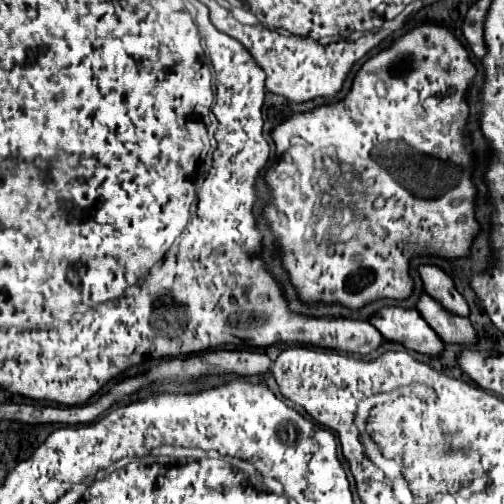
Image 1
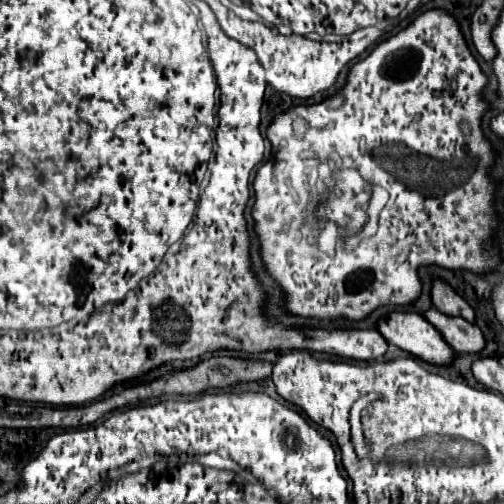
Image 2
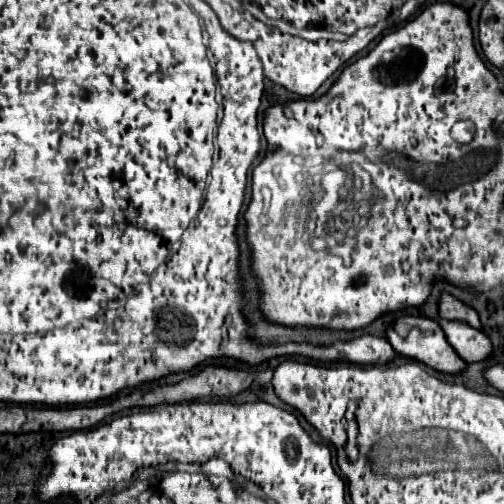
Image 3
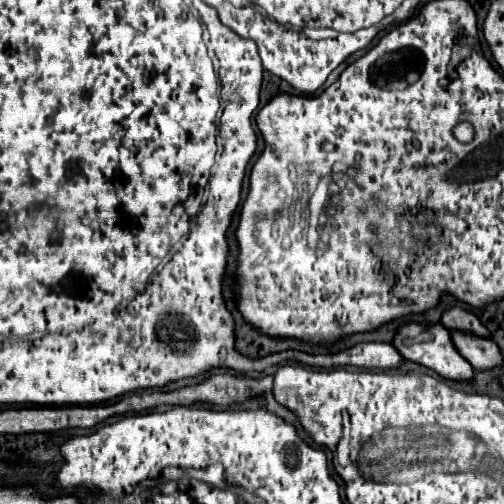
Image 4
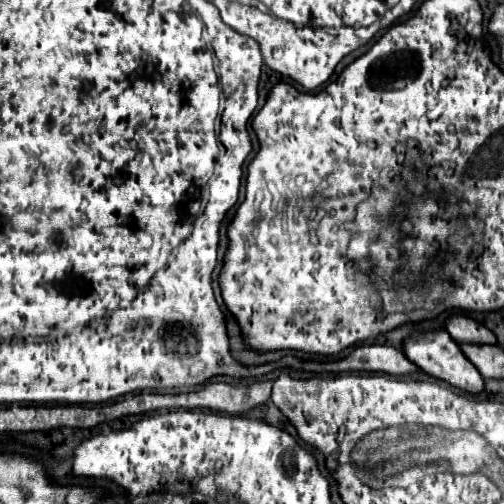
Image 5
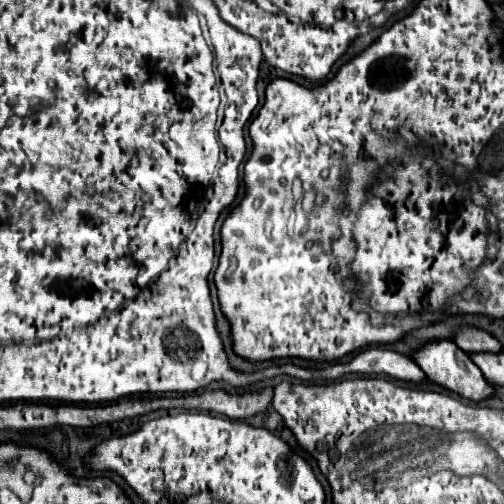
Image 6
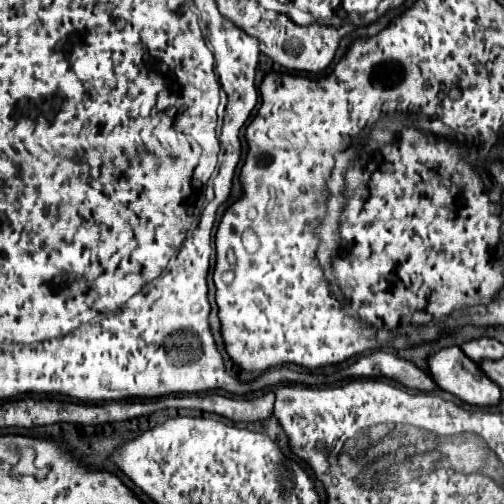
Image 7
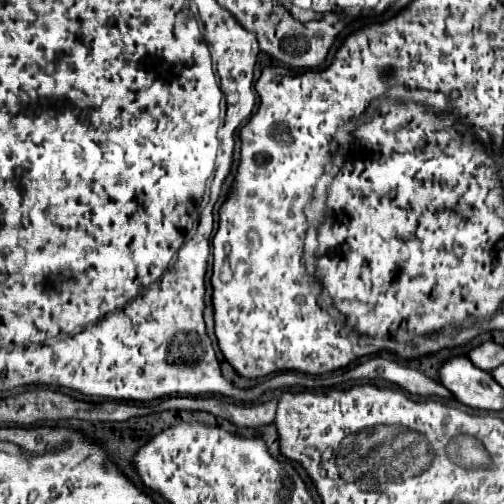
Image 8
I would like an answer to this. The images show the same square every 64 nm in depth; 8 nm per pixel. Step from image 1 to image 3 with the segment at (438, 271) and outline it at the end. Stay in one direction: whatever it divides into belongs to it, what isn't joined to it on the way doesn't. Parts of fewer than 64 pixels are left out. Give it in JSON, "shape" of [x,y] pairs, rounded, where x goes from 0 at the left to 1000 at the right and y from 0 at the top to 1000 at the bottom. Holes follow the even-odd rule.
{"shape":[[[877,579],[877,583],[873,583],[869,623],[873,623],[873,627],[881,627],[885,635],[921,635],[921,639],[929,639],[937,651],[956,655],[944,615],[940,615],[940,611],[933,611],[929,603],[913,599],[909,591],[901,591],[901,587],[893,587],[893,583],[885,583],[885,579]]]}

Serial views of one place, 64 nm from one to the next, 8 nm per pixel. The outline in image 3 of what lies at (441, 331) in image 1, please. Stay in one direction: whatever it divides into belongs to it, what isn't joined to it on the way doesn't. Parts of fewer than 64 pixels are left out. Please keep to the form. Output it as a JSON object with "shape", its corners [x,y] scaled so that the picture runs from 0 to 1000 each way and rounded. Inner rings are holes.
{"shape":[[[865,627],[861,635],[873,643],[893,687],[909,698],[909,706],[921,718],[964,714],[968,702],[976,698],[976,683],[960,659],[952,659],[921,639],[893,639],[893,635],[881,635],[873,627]]]}

